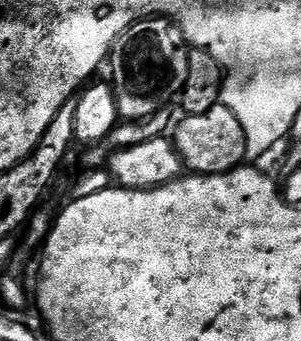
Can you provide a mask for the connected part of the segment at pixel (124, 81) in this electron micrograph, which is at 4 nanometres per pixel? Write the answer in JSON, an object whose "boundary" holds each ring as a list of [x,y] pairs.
{"boundary":[[[147,17],[144,21],[137,21],[134,26],[128,31],[124,31],[118,37],[118,41],[115,43],[113,49],[110,51],[108,58],[108,69],[110,65],[110,77],[109,80],[114,86],[114,93],[118,97],[118,116],[122,121],[143,121],[153,115],[153,113],[159,113],[161,109],[167,108],[171,103],[170,100],[177,98],[182,92],[184,83],[188,79],[188,55],[190,54],[191,46],[188,44],[184,31],[178,26],[177,21],[168,17]]]}

